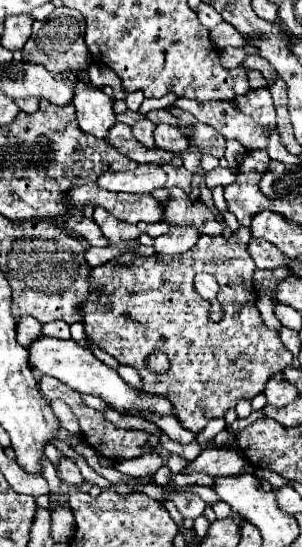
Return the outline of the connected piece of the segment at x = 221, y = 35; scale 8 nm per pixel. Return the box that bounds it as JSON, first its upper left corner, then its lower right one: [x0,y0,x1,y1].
[210,25,252,51]

